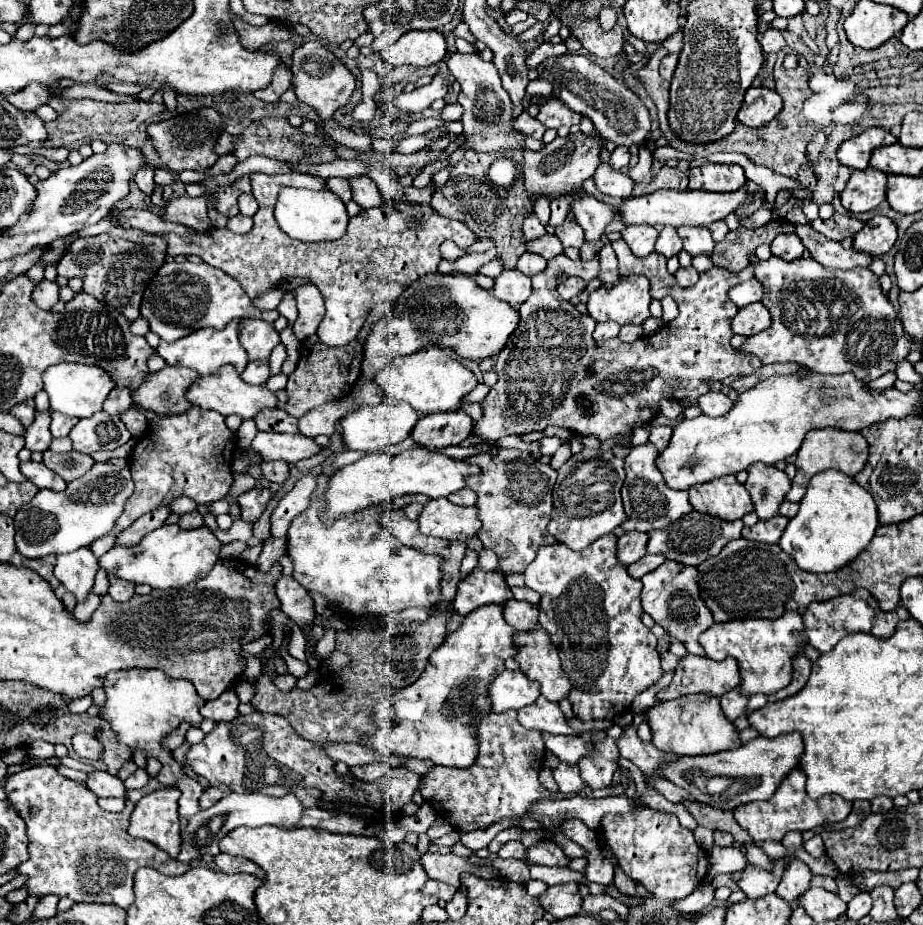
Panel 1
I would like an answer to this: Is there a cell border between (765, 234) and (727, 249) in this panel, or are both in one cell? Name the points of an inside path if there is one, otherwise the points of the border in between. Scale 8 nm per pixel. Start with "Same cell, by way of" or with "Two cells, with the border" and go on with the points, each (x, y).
Same cell, by way of (736, 249)

